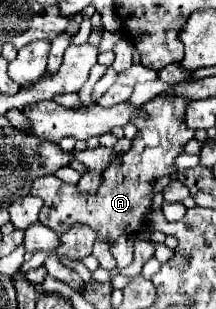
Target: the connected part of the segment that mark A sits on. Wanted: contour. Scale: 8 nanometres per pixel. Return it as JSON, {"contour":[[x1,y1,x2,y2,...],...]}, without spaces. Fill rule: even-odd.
{"contour":[[157,95,143,105,149,113,149,119,143,123,135,121,137,137,129,153,117,155,117,159,103,171,103,183,95,195,81,197,75,185,69,185,55,175,37,177,31,195,45,201,39,221,53,229,57,235,63,235,73,223,85,223,97,231,101,241,115,241,119,235,137,233,147,225,147,215,151,209,151,181,175,173,173,161,183,153,187,141,193,139,193,129,185,127,185,107,191,103,187,97,175,95]]}

